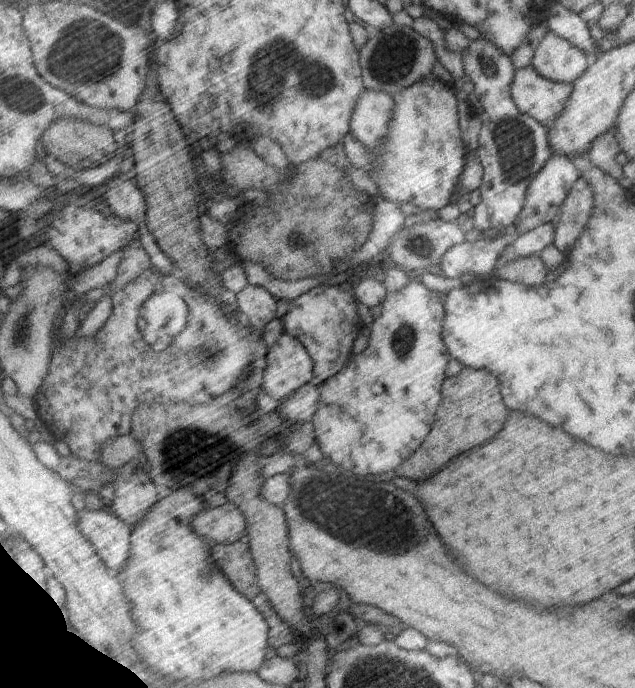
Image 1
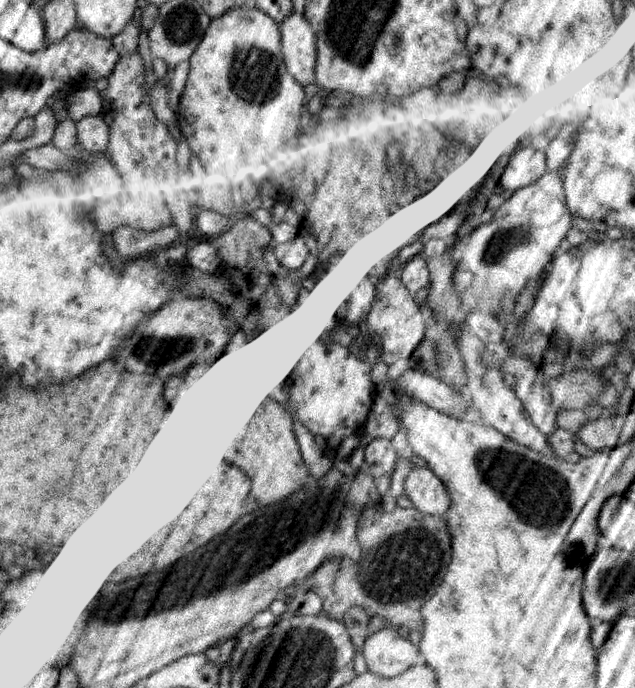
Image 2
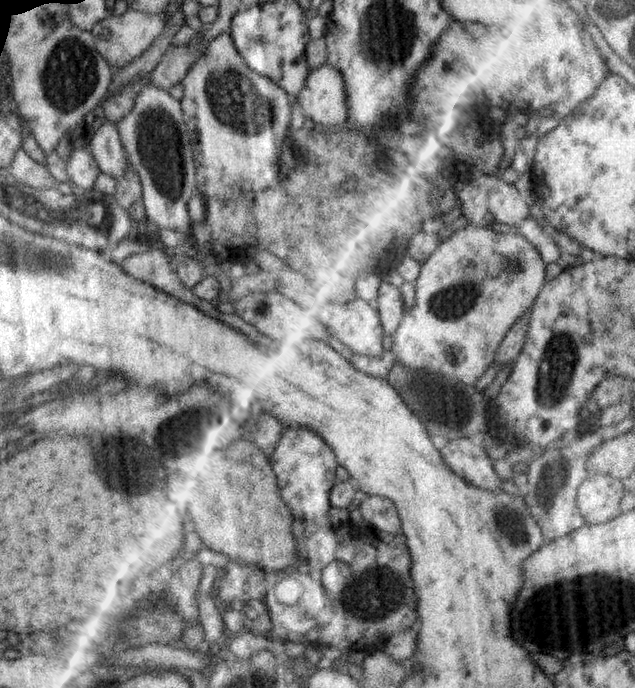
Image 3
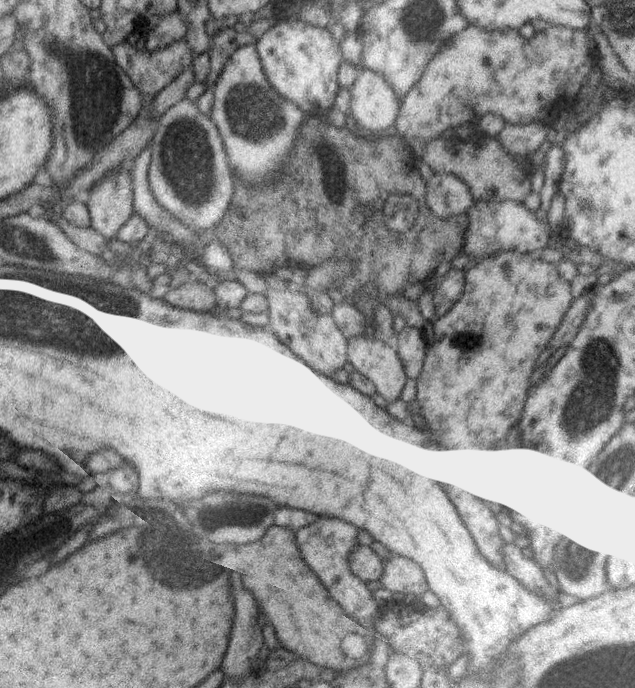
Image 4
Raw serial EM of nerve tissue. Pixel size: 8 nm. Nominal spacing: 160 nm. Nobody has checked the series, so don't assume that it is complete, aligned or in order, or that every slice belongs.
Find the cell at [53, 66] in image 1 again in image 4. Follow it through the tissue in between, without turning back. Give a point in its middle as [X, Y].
[477, 71]

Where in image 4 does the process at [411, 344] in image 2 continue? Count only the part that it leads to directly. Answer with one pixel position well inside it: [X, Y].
[373, 359]

